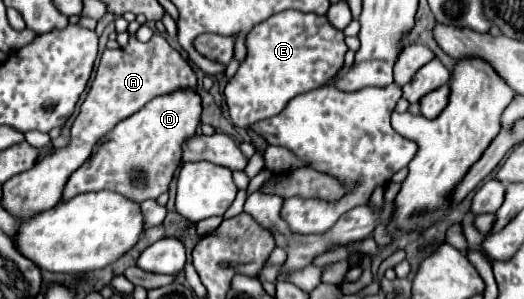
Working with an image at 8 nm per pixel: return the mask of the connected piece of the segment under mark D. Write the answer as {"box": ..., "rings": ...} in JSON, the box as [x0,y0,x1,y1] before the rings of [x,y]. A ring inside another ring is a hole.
{"box":[64,89,202,203],"rings":[[[178,89],[168,95],[154,97],[138,113],[120,121],[106,135],[114,139],[102,139],[94,147],[88,161],[76,173],[70,175],[64,199],[70,199],[72,195],[80,195],[86,191],[108,189],[128,197],[134,203],[142,203],[146,199],[156,199],[158,195],[166,193],[174,177],[174,171],[180,165],[180,147],[188,137],[196,133],[196,127],[200,123],[200,113],[202,113],[202,101],[194,89]],[[136,167],[144,171],[148,187],[132,187],[130,173]]]}

